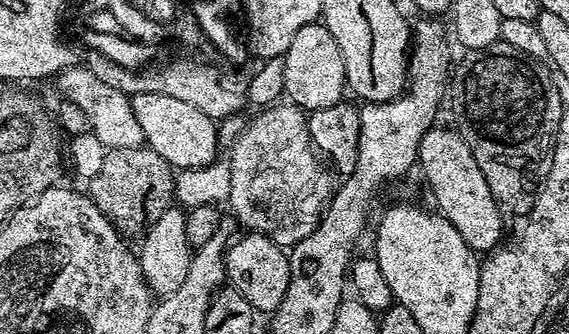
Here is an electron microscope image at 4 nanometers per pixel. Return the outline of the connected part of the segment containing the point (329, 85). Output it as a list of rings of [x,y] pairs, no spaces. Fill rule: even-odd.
[[[323,23],[307,25],[294,35],[290,47],[283,56],[286,67],[284,97],[299,109],[311,111],[322,107],[334,107],[334,103],[345,100],[344,60],[334,35]]]

